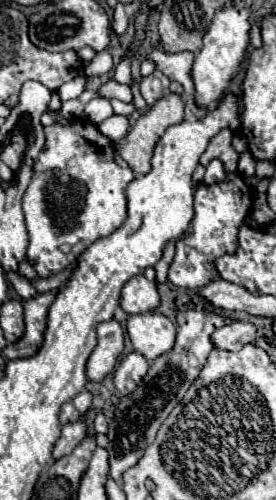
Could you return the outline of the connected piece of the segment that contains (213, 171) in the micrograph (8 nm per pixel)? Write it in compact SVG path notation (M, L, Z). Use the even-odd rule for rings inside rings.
M212 160L212 162L206 166L206 176L204 176L204 182L206 182L206 184L214 184L214 182L220 182L222 178L226 178L224 164L222 164L220 160Z

